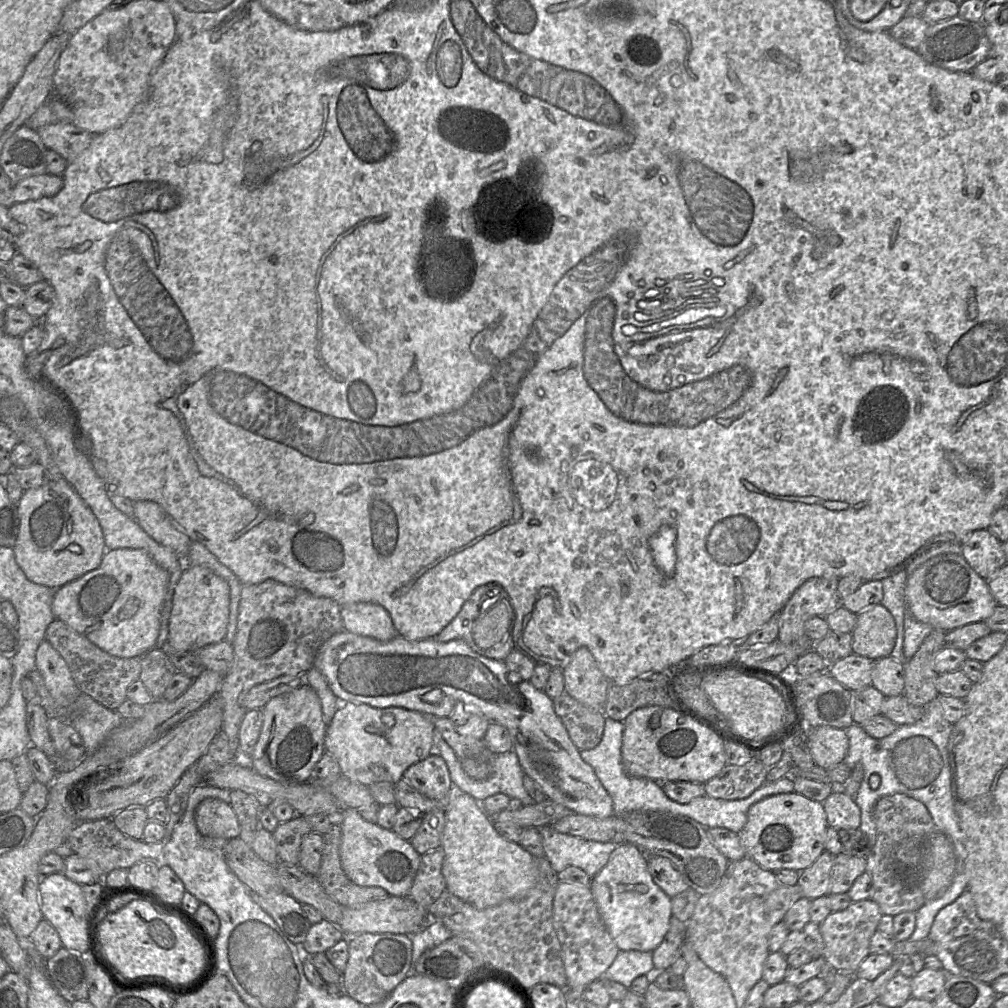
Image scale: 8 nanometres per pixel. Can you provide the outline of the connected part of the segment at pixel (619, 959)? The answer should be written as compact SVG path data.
M630 950L619 951L603 977L630 988L635 978L642 975L653 975L654 973L652 952Z

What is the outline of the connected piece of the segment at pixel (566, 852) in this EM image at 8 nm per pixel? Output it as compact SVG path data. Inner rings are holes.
M551 826L540 827L539 832L544 857L557 873L568 866L576 866L592 878L606 865L610 854L619 845L559 833Z

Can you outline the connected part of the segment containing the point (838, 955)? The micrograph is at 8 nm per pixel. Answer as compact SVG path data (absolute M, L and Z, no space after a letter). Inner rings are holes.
M872 899L853 902L845 910L832 912L819 925L824 941L823 960L835 972L855 974L862 961L870 954L870 941L877 931L882 912Z

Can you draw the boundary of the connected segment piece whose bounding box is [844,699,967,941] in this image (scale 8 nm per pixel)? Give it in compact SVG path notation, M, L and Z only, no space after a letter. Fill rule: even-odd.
M937 699L923 707L924 715L919 721L910 725L900 725L894 733L881 739L870 736L861 725L852 724L846 729L849 749L844 759L844 763L852 770L857 763L861 763L864 769L864 778L855 802L861 810L860 829L867 836L869 849L874 847L877 839L874 822L876 804L882 797L896 793L905 794L920 801L928 810L936 830L945 834L953 844L956 856L954 878L940 897L926 901L915 912L915 929L907 939L909 941L926 938L937 913L954 902L967 888L966 850L963 833L954 811L948 763L948 740L952 724L944 718L941 703ZM872 774L878 774L881 778L881 784L877 789L870 787L869 779Z

